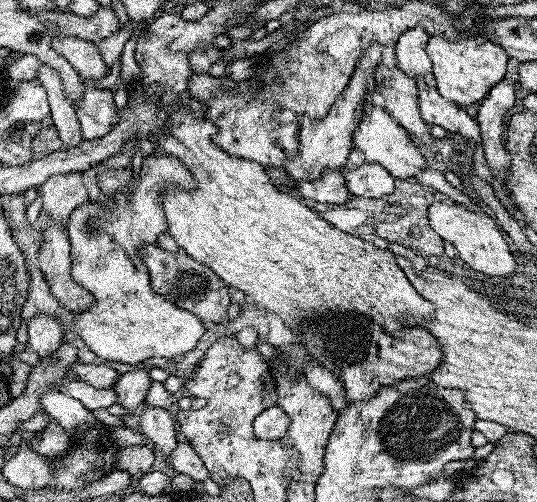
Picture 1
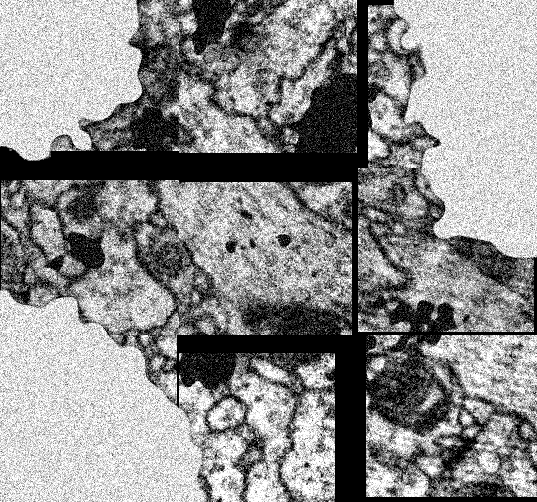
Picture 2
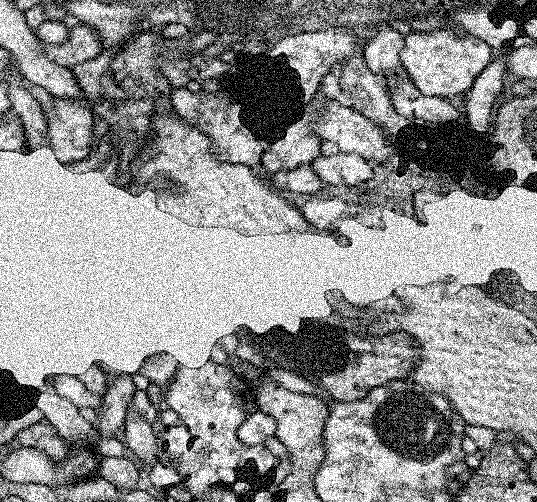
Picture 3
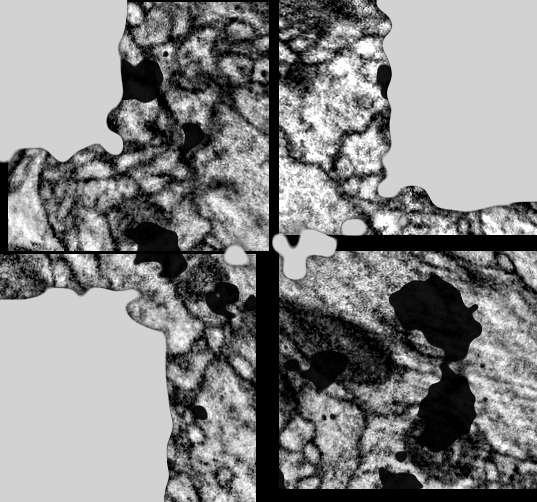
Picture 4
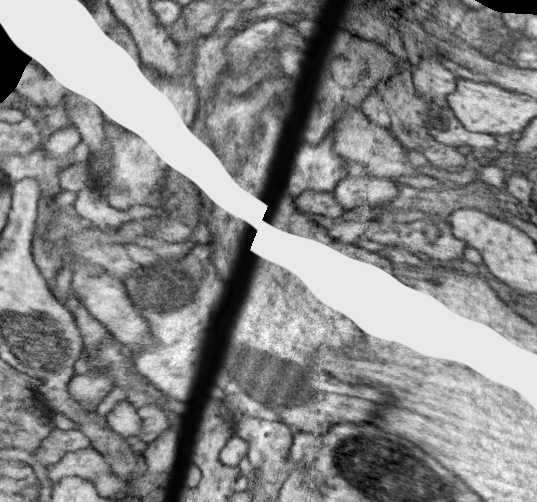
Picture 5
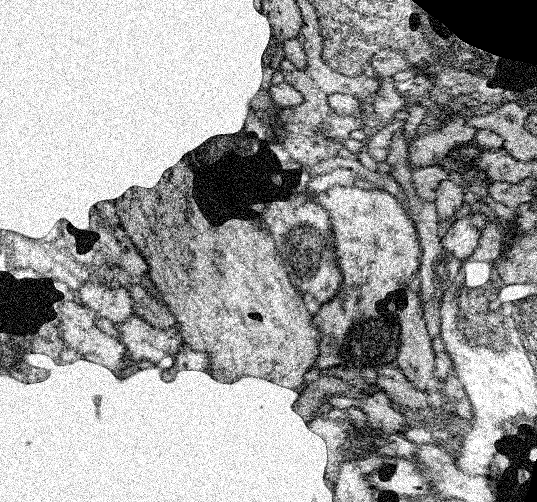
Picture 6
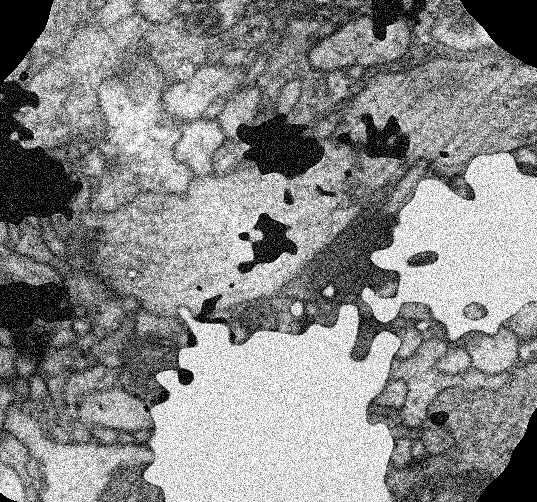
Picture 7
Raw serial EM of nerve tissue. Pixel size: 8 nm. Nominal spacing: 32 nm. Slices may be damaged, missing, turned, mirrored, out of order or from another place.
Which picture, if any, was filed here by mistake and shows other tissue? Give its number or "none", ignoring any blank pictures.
none

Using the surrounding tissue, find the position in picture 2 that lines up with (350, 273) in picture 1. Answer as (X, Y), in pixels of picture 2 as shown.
(313, 266)

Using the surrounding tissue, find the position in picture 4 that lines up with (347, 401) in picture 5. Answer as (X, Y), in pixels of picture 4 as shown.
(424, 378)

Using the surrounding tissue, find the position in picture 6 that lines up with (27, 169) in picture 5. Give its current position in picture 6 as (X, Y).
(463, 483)

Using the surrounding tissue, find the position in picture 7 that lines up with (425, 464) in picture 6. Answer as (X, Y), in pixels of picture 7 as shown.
(10, 380)

